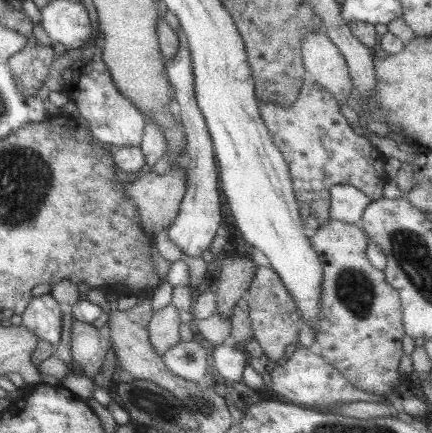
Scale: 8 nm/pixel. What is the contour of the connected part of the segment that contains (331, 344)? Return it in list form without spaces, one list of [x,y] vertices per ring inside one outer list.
[[[327,220],[319,225],[309,241],[323,267],[319,312],[313,320],[314,348],[351,386],[375,396],[386,395],[397,385],[397,367],[404,355],[401,348],[404,329],[399,295],[385,281],[384,273],[369,263],[366,256],[367,235],[358,224]]]

